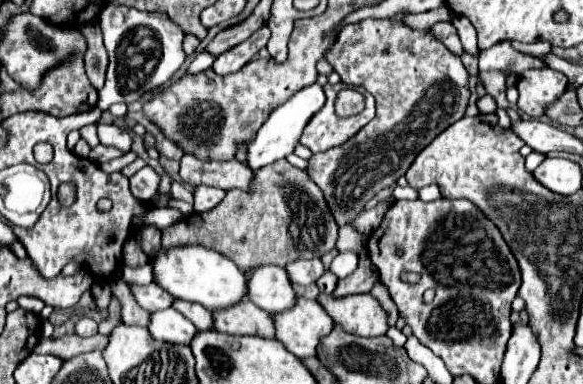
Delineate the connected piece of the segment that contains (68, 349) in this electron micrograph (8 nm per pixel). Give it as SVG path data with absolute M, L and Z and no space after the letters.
M78 334L62 336L62 338L56 338L56 340L40 338L34 352L38 352L38 354L54 354L54 356L58 356L62 360L68 360L68 358L74 358L74 356L78 356L82 352L104 350L106 348L106 338L108 336L104 336L104 334L96 334L96 336L90 336L90 338L82 338Z

